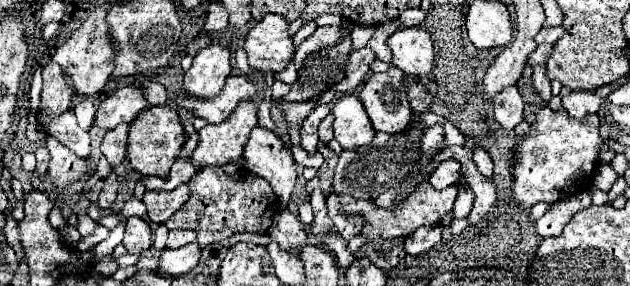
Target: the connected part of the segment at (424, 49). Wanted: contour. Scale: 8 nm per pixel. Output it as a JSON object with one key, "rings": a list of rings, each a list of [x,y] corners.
{"rings":[[[419,26],[401,28],[387,40],[393,52],[393,64],[407,76],[425,76],[431,72],[435,52],[431,35]]]}

